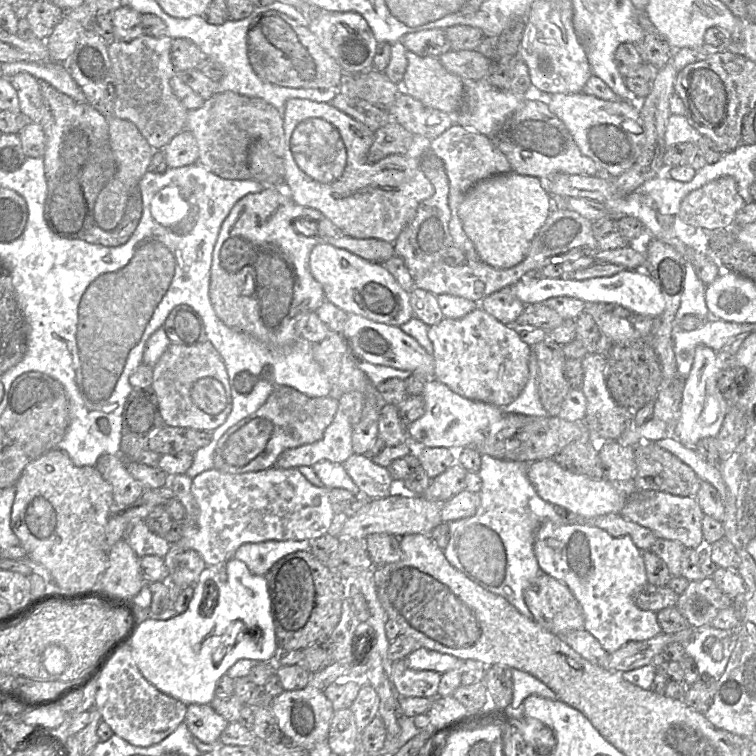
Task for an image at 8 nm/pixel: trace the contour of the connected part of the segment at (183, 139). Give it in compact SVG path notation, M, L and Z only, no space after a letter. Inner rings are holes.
M187 129L177 134L162 150L169 168L192 165L199 159L197 141Z

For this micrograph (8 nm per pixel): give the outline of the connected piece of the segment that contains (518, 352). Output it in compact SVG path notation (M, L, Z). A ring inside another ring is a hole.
M477 307L459 319L444 317L438 324L430 326L427 334L433 345L433 378L454 393L469 400L503 407L516 400L524 389L529 379L529 356L532 347L520 339L515 326L505 325Z

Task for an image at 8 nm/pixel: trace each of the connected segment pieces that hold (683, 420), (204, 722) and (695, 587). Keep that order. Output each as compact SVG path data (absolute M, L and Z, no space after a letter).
M705 345L697 346L692 369L684 380L679 415L672 435L686 447L695 447L705 437L716 437L730 407L717 388L717 377L721 371L717 353Z
M210 704L187 706L184 723L193 737L203 743L217 743L229 722L216 713Z
M710 577L690 581L686 590L678 596L676 608L686 618L688 625L693 628L701 628L711 624L718 612L730 606L732 600L724 594Z

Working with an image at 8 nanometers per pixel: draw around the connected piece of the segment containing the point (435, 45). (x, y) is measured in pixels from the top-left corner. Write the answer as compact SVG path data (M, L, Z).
M434 28L408 33L401 39L408 51L421 57L438 57L451 50L451 42L445 29Z

